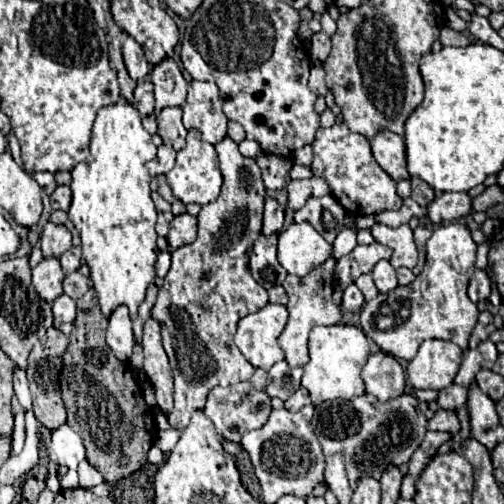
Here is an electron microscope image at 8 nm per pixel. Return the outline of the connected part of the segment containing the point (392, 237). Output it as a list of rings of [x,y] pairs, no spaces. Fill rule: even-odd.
[[[374,224],[370,230],[372,230],[372,236],[376,242],[380,242],[392,250],[390,264],[394,268],[400,268],[400,266],[414,268],[416,266],[418,250],[416,250],[416,244],[412,238],[412,228],[408,224],[402,224],[398,228]]]

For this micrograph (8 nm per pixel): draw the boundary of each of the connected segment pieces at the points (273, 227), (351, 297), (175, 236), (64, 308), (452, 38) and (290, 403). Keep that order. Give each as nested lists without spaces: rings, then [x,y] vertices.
[[[268,198],[266,206],[264,206],[262,232],[266,232],[266,236],[278,234],[282,230],[282,224],[284,224],[284,210],[278,206],[278,202],[274,198]]]
[[[350,284],[350,286],[344,290],[342,308],[346,308],[348,312],[360,312],[362,304],[364,304],[364,296],[362,296],[362,292],[358,290],[356,284]]]
[[[180,214],[180,216],[174,216],[174,220],[170,222],[170,230],[168,230],[168,246],[172,250],[184,246],[184,244],[190,244],[194,242],[196,238],[196,226],[198,226],[198,220],[190,214]]]
[[[62,294],[52,302],[52,312],[54,312],[54,322],[62,324],[62,322],[74,322],[76,318],[76,302]]]
[[[448,26],[442,28],[442,32],[440,32],[440,42],[442,42],[442,46],[468,46],[468,44],[470,44],[470,40],[466,38],[466,34],[456,32],[456,30],[448,28]]]
[[[298,388],[286,402],[284,402],[284,408],[290,410],[290,412],[298,412],[302,406],[310,404],[310,396],[306,392],[306,388]]]

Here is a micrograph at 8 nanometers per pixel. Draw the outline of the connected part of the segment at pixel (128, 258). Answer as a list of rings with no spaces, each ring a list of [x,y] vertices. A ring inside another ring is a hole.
[[[118,100],[116,104],[102,106],[98,110],[94,128],[92,128],[92,140],[90,140],[90,162],[80,162],[72,168],[72,204],[68,210],[68,216],[76,230],[80,230],[82,238],[82,258],[86,260],[90,268],[90,278],[94,282],[94,290],[98,294],[100,308],[106,316],[118,306],[126,304],[130,308],[130,316],[136,318],[138,306],[144,300],[148,284],[154,280],[154,262],[158,256],[156,246],[156,208],[150,198],[150,174],[146,170],[146,162],[154,160],[156,146],[152,144],[152,136],[144,130],[142,120],[134,104],[128,104],[126,100]]]

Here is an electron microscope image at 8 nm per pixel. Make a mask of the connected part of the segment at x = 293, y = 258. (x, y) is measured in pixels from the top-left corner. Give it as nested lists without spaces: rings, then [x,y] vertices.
[[[290,224],[278,234],[278,262],[288,274],[306,276],[332,256],[332,246],[308,224]]]

